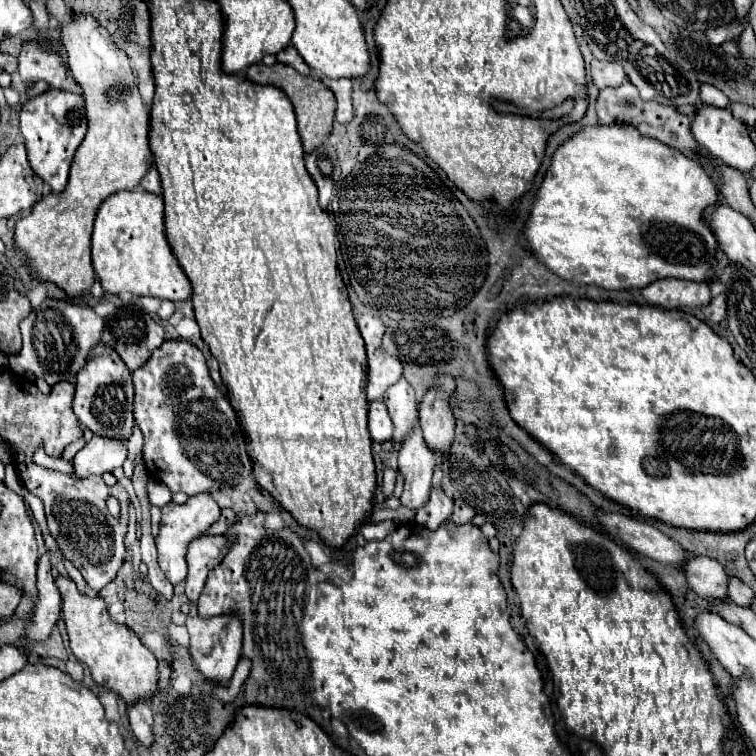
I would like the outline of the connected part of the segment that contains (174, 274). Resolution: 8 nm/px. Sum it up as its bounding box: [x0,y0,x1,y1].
[91,189,191,301]

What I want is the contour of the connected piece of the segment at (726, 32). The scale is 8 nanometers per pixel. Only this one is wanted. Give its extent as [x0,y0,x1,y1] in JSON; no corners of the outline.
[703,27,733,45]

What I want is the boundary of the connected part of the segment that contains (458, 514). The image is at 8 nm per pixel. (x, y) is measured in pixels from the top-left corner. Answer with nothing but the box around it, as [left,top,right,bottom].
[451,501,475,525]

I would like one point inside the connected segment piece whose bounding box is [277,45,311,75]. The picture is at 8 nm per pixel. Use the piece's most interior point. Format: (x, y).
(288, 56)

